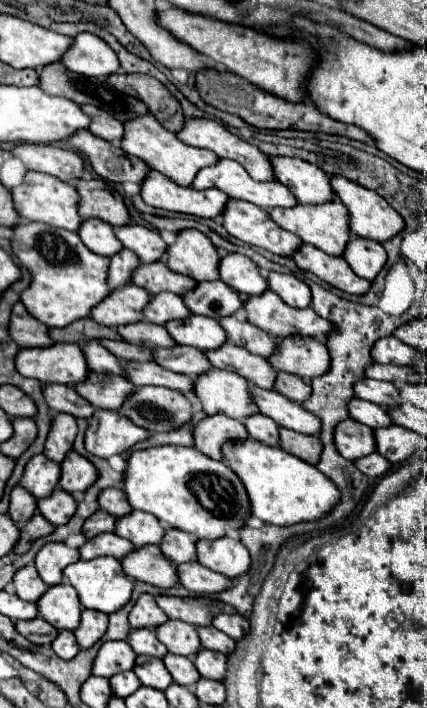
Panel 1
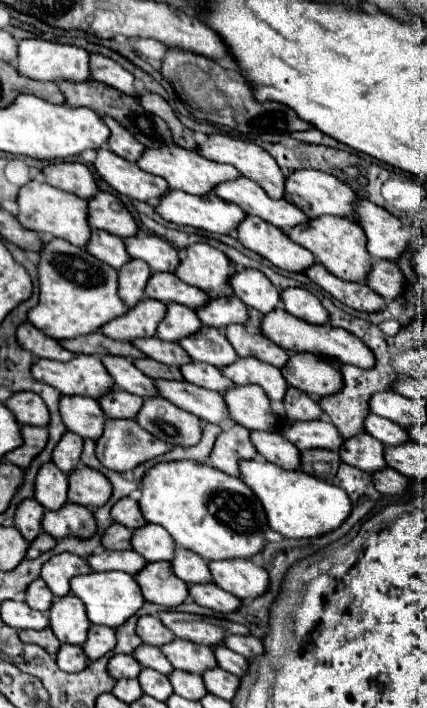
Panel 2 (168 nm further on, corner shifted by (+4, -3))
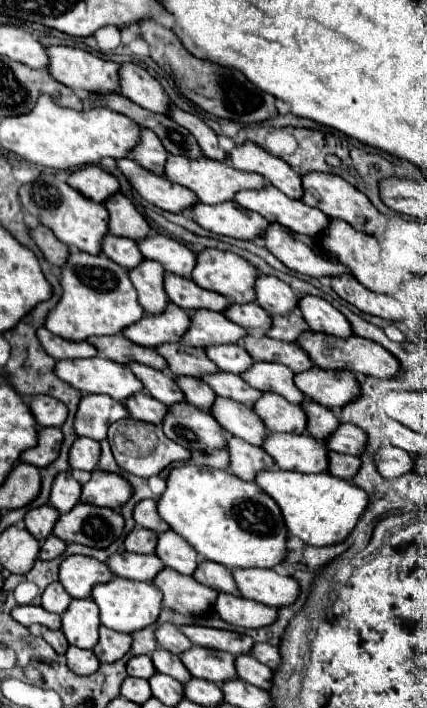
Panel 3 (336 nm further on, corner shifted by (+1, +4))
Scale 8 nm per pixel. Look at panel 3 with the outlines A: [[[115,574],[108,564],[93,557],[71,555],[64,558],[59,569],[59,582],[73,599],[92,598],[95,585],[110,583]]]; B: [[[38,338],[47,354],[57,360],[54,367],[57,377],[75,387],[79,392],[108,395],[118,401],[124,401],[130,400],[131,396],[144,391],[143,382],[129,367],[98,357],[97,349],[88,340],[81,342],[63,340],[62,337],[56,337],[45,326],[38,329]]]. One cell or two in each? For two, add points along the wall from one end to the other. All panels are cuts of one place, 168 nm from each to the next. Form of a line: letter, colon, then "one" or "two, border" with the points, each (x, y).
A: one
B: two, border (97, 356), (77, 358), (57, 360)

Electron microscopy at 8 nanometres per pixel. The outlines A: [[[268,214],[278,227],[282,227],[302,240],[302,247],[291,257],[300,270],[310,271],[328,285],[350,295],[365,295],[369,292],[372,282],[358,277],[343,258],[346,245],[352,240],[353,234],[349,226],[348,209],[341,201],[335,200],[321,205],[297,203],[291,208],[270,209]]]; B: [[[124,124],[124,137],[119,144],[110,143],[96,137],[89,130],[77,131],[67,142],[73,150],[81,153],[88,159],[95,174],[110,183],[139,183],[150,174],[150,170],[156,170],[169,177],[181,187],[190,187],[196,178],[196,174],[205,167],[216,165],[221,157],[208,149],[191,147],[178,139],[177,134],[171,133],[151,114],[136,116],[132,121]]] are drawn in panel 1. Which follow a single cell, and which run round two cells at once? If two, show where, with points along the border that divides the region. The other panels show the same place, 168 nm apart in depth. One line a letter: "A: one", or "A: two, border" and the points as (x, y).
A: two, border (303, 244), (312, 244), (328, 254), (342, 257)
B: two, border (118, 144), (125, 152), (143, 160), (151, 169)

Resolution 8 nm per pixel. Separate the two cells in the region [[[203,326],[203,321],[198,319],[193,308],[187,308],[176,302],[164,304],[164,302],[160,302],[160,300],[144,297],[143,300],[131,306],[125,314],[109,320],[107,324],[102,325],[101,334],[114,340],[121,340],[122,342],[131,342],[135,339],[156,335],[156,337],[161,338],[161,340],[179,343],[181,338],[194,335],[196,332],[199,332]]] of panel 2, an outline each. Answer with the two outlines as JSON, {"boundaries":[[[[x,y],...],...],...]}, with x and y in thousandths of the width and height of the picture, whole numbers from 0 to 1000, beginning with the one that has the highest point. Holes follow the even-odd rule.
{"boundaries":[[[[335,421],[302,438],[237,460],[237,472],[267,480],[307,483],[356,476],[389,441],[389,429],[375,424]]],[[[396,427],[389,429],[389,441],[379,453],[368,459],[363,473],[377,480],[419,484],[424,477],[454,473],[475,460],[475,453],[464,451],[452,435],[438,435],[412,427]]]]}

